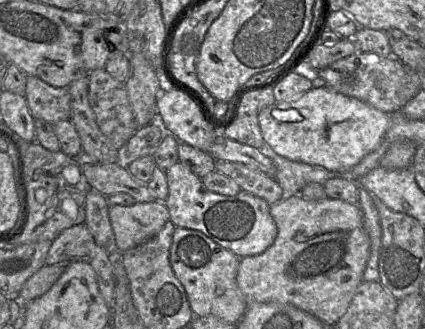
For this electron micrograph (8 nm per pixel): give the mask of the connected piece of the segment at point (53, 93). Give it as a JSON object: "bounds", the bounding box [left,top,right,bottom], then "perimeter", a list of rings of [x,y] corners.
{"bounds":[24,75,71,125],"perimeter":[[[27,75],[24,96],[34,119],[43,119],[52,125],[70,120],[71,96],[68,87],[54,87],[36,76]]]}

